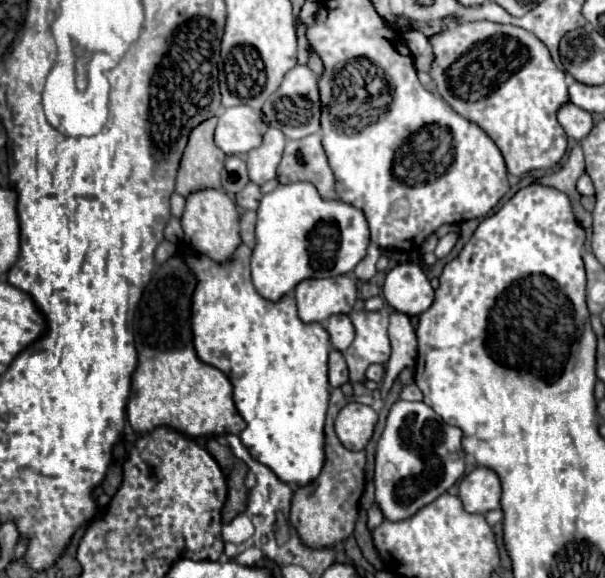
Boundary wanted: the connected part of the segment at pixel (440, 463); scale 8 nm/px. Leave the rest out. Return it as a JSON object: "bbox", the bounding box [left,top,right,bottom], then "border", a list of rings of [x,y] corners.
{"bbox":[375,399,465,521],"border":[[[399,399],[387,417],[385,431],[375,453],[375,503],[389,521],[413,517],[417,509],[433,503],[465,471],[461,429],[447,425],[425,403]]]}

